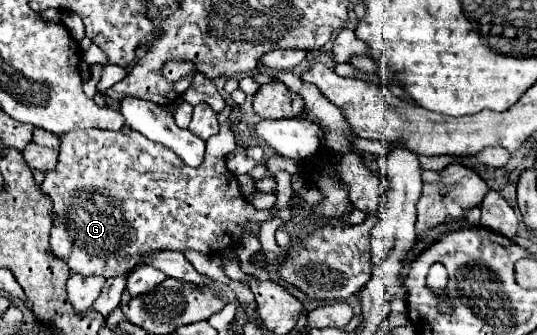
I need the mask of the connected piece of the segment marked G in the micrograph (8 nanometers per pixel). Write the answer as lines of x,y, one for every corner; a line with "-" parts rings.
226,103
224,110
217,114
217,118
220,125
220,131
218,135
212,136
206,141
206,154
204,162
198,166
198,168
190,168
186,164
182,164
182,160
166,146
158,144
158,142
152,142
148,140
146,136
142,136
140,132
132,130
130,126
124,126
122,130
116,130
116,132
110,132
110,130
74,130
74,132
68,132
68,134
62,134
60,136
60,156
58,156
58,166
46,174
40,190
44,190
44,194
52,200
52,214
56,214
56,226
50,234
50,250
52,254
56,254
58,258
62,258
72,272
78,272
78,274
84,274
84,276
104,276
104,278
112,278
112,276
120,276
120,274
126,274
130,272
132,268
140,266
140,258
144,258
146,254
150,252
156,252
156,250
198,250
202,254
208,254
208,248
212,252
220,252
228,246
236,248
240,246
242,238
246,234
256,234
258,236
258,230
262,226
262,222
266,220
272,220
276,216
276,208
270,208
270,210
256,210
244,196
242,192
238,190
238,184
236,184
236,176
226,168
224,164
223,156
226,153
230,153
235,148
234,133
230,124
228,124
228,114
232,108

